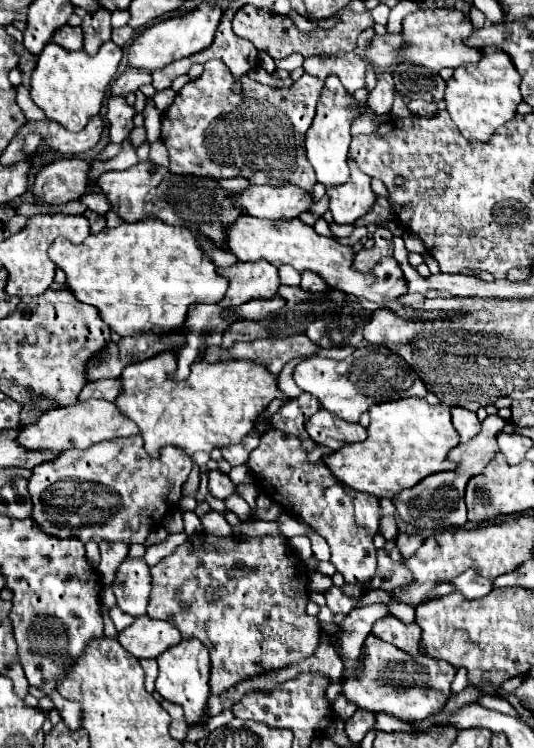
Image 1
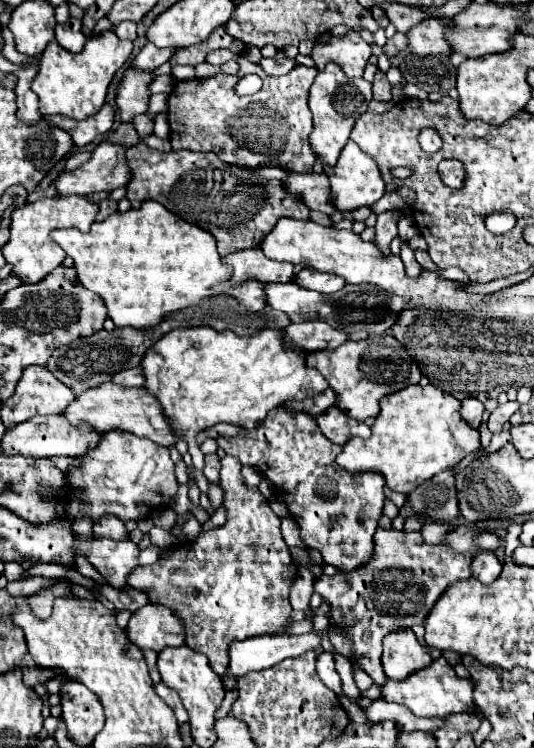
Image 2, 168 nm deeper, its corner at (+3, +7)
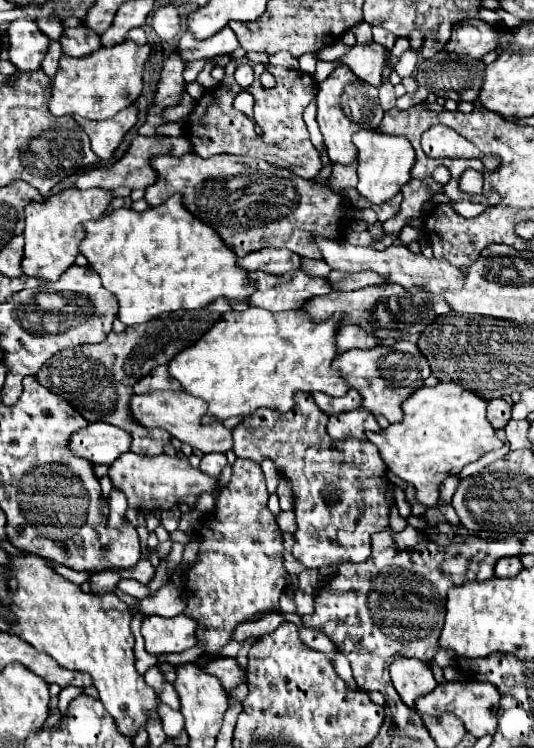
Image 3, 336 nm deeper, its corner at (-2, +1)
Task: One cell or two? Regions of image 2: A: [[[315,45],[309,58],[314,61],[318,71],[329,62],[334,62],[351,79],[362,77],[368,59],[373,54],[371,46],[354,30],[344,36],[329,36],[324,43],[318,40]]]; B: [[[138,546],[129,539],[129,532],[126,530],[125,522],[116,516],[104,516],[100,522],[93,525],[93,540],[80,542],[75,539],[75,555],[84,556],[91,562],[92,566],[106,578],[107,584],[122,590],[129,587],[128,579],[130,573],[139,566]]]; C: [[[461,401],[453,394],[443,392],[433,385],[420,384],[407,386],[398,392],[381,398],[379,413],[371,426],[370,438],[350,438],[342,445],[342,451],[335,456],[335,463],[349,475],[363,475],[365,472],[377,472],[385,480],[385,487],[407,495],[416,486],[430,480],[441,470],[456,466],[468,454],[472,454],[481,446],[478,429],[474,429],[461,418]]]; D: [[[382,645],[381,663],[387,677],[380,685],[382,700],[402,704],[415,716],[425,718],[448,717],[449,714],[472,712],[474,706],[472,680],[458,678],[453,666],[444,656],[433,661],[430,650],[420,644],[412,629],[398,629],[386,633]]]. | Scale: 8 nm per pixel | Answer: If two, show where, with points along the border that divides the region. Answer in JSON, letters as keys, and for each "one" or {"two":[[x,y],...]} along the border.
{"A":"one","B":{"two":[[93,537],[115,540],[128,539]]},"C":"one","D":{"two":[[433,661],[421,668],[408,672],[401,679],[387,677]]}}

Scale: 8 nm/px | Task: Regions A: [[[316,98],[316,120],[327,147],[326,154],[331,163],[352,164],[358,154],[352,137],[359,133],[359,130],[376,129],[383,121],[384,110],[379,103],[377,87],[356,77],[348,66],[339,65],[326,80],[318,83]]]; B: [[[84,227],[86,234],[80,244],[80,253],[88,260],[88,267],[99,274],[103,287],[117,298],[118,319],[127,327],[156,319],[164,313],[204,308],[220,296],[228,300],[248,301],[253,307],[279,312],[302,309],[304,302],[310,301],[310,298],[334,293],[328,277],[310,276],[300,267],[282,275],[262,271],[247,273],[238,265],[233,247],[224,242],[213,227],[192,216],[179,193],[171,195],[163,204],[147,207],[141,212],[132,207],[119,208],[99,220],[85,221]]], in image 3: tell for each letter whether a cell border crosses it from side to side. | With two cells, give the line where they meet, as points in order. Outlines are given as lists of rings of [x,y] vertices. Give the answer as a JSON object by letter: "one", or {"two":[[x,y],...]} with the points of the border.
{"A":"one","B":{"two":[[251,274],[250,277],[257,287],[247,298],[248,300]]}}

